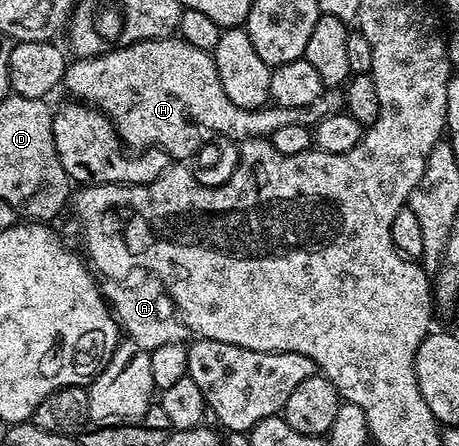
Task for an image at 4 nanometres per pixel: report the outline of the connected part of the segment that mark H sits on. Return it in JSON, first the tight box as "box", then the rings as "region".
{"box":[62,36,343,161],"region":[[[175,36],[160,40],[140,40],[100,56],[75,58],[72,61],[63,70],[62,85],[65,85],[73,100],[99,109],[112,122],[121,142],[130,149],[132,147],[133,152],[141,153],[157,148],[176,161],[191,160],[206,142],[216,137],[245,141],[272,137],[272,134],[296,124],[314,127],[320,120],[339,112],[343,106],[341,92],[326,89],[307,106],[292,108],[270,105],[258,110],[237,107],[226,97],[211,52],[196,48]]]}

